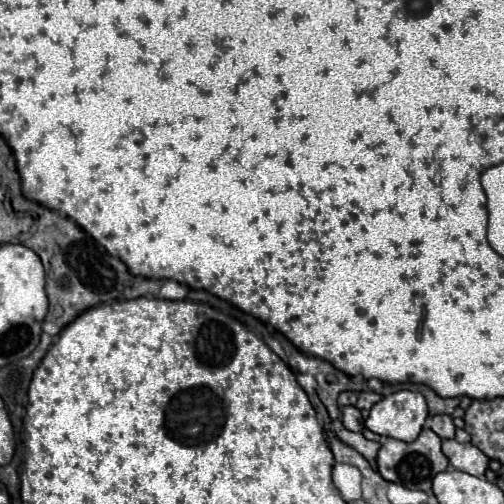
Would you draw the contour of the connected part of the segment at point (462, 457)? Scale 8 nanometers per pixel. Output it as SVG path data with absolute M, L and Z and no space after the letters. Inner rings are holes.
M456 439L442 441L442 453L448 457L454 469L482 477L488 469L490 459L472 443L458 443Z

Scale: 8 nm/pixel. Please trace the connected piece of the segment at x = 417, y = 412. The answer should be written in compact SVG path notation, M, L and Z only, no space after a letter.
M403 389L384 397L370 409L366 427L398 441L416 441L426 417L426 399L420 393Z

